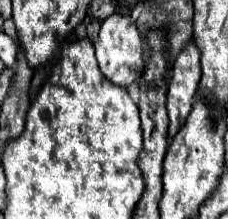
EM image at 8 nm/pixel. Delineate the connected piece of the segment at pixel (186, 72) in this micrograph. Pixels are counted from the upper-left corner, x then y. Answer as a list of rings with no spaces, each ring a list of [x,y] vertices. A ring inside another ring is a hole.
[[[188,43],[174,61],[170,75],[168,101],[166,101],[166,109],[170,117],[168,139],[172,139],[180,131],[186,117],[190,115],[198,91],[198,83],[200,83],[200,51],[196,49],[194,43]]]

